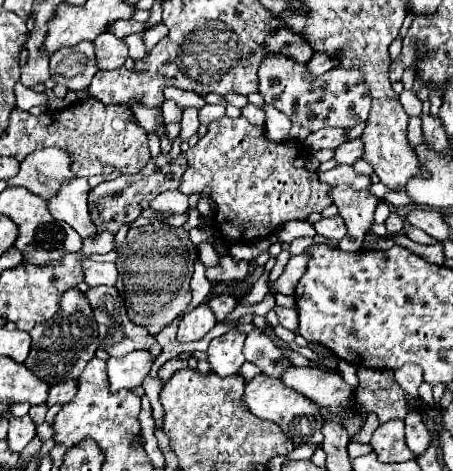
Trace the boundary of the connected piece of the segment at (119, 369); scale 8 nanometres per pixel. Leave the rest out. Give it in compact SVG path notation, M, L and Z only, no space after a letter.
M130 351L124 357L108 359L108 377L110 391L116 393L120 389L134 389L142 385L144 377L150 373L154 357L150 351Z

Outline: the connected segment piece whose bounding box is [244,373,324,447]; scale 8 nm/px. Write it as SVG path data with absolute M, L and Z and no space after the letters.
M260 373L258 377L254 377L252 381L246 383L246 393L244 393L244 401L248 403L248 409L260 417L260 419L268 419L274 421L282 427L282 431L290 437L290 441L294 445L304 445L304 443L312 443L316 447L322 445L324 435L322 435L322 415L320 415L320 407L306 399L302 393L296 393L294 389L286 387L282 381L272 379L264 373Z

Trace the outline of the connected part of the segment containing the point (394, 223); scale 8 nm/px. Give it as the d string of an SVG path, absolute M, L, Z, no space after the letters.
M392 213L392 215L388 217L388 221L386 221L386 229L388 229L388 237L398 235L400 231L404 231L404 219L402 219L400 215Z

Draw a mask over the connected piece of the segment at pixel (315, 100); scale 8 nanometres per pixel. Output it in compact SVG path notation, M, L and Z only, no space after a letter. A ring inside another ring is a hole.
M266 55L260 69L258 69L258 93L264 97L266 103L274 105L278 111L288 115L288 101L304 101L296 103L296 121L310 127L312 131L322 127L352 127L364 123L370 111L370 89L364 83L364 73L360 69L332 69L322 75L312 75L306 65L296 63L292 57L286 55ZM342 95L342 97L338 97ZM338 101L354 101L354 109L348 103ZM332 107L332 109L330 109Z

